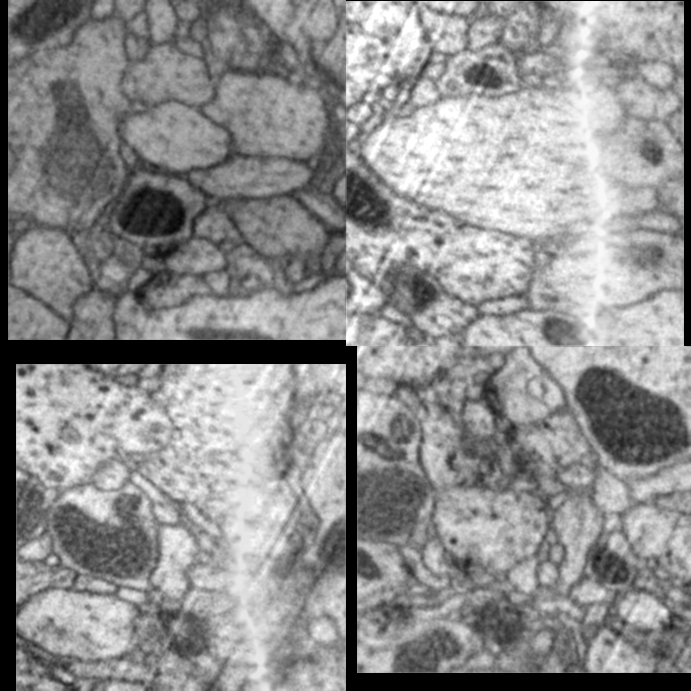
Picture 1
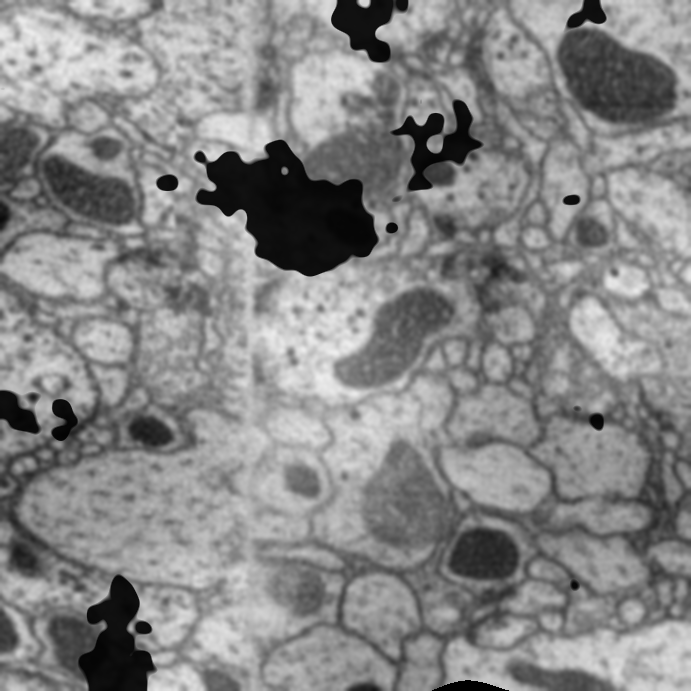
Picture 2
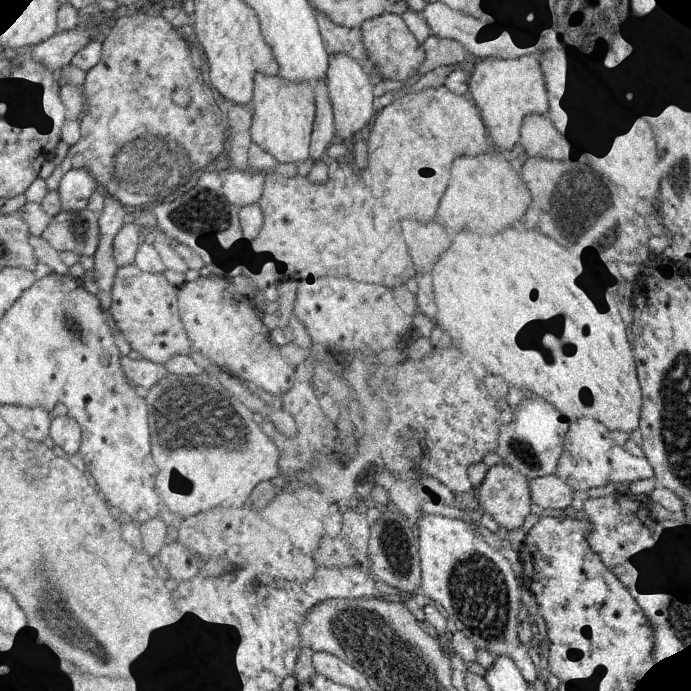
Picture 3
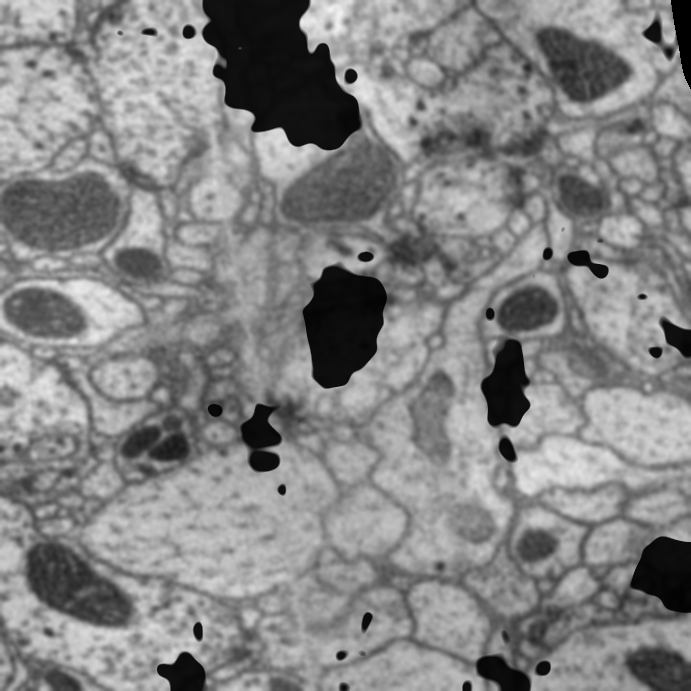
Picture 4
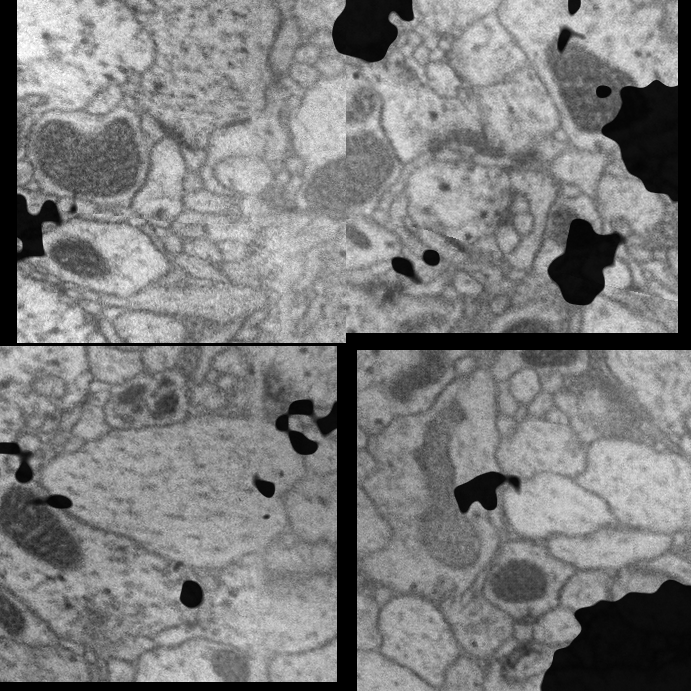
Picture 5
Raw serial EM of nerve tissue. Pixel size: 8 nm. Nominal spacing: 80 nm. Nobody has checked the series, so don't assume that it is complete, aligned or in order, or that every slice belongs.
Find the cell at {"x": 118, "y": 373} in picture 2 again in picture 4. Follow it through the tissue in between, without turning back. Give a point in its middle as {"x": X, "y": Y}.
{"x": 108, "y": 418}

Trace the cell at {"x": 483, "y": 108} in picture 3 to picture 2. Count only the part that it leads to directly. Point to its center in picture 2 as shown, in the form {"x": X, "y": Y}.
{"x": 380, "y": 606}

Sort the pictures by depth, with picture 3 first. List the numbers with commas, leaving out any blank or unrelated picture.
3, 4, 5, 1, 2

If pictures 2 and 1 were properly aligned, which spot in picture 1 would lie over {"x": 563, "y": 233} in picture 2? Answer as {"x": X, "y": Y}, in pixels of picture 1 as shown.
{"x": 577, "y": 570}

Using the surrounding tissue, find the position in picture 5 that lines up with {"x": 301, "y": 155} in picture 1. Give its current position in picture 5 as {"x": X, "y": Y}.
{"x": 665, "y": 522}

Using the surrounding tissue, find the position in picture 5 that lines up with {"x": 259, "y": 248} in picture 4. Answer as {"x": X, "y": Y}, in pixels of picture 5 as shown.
{"x": 310, "y": 233}

